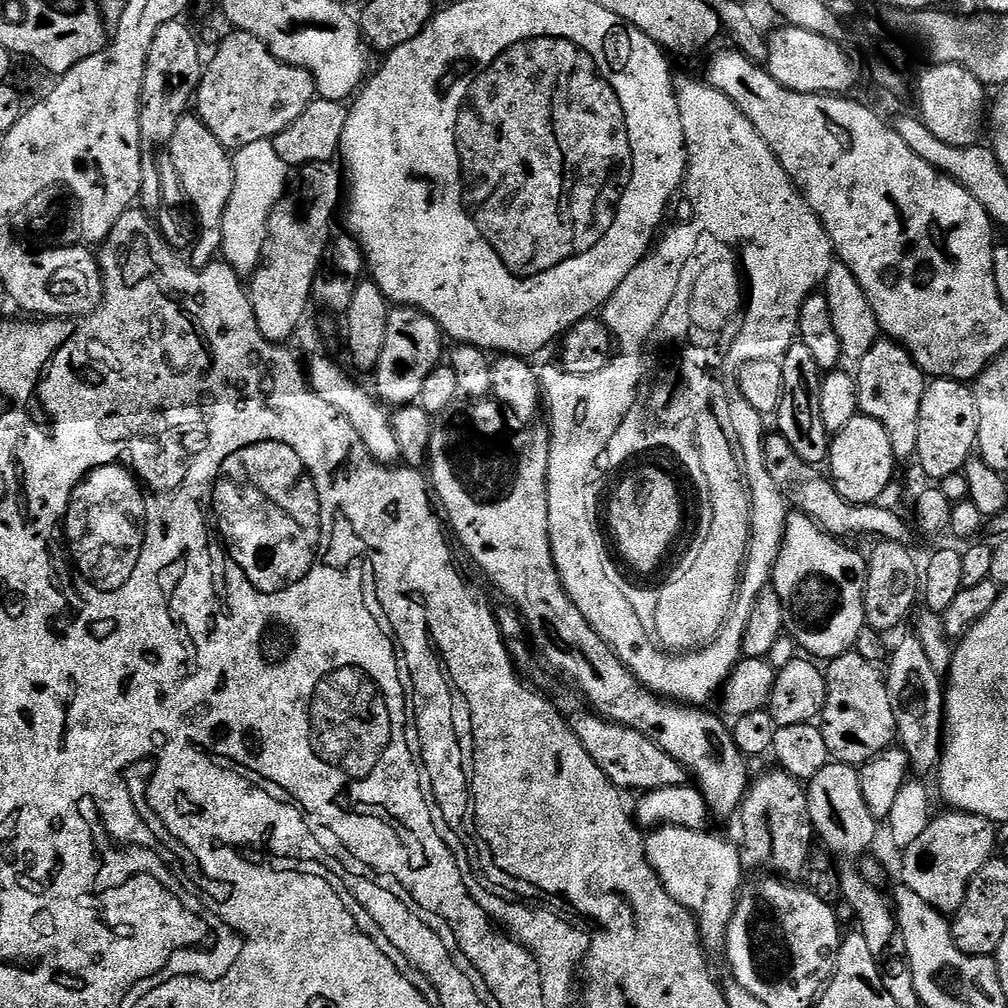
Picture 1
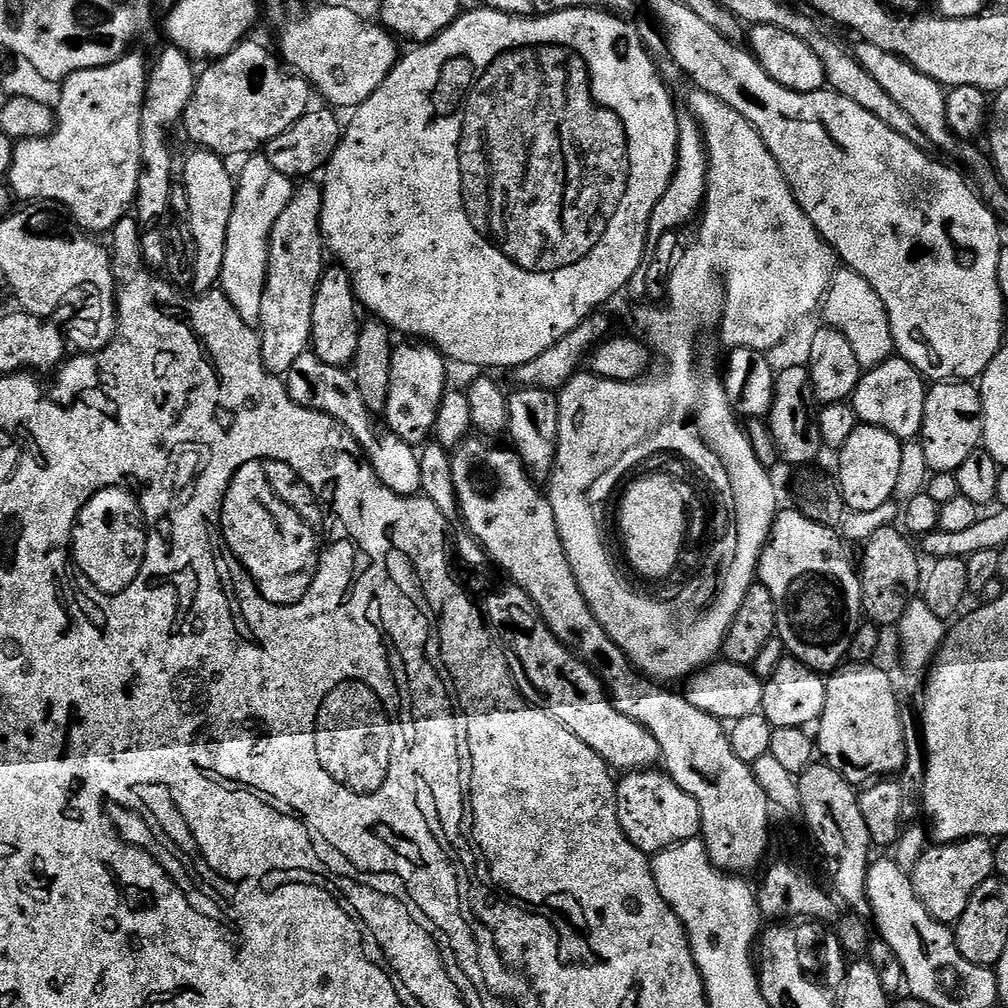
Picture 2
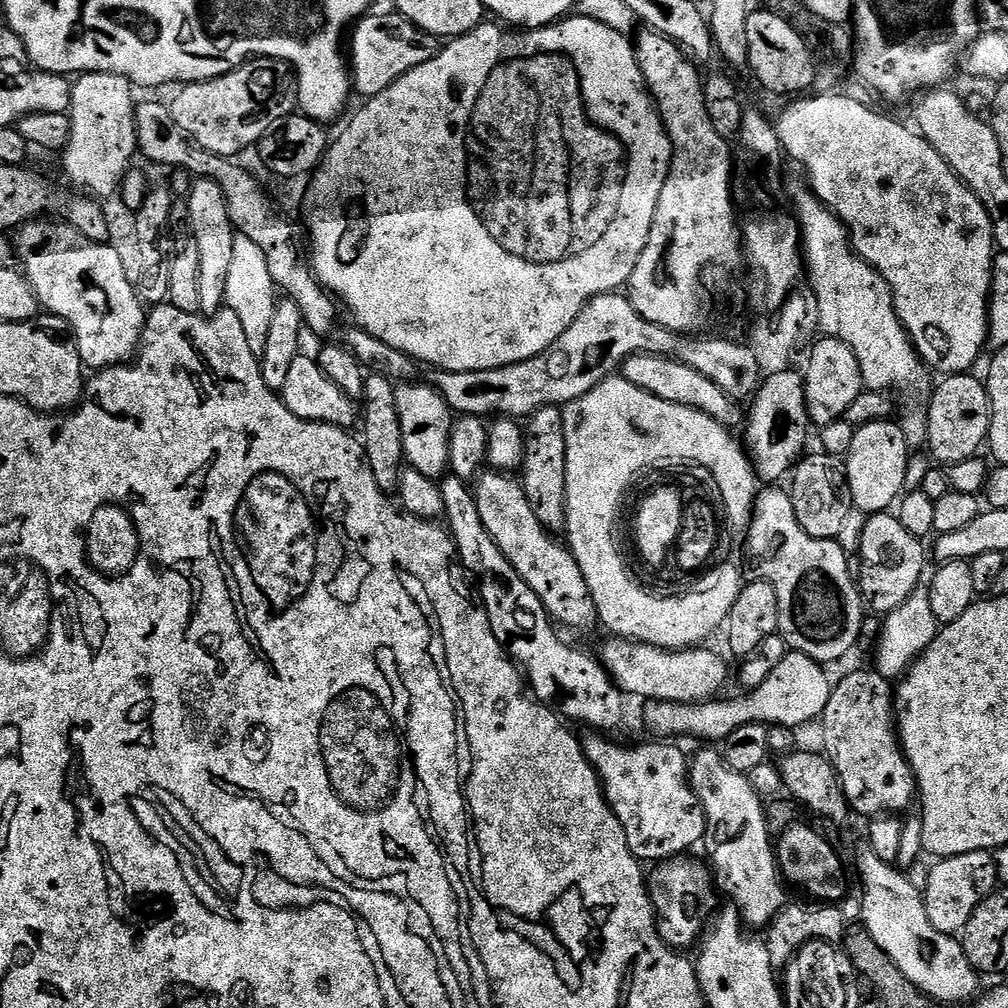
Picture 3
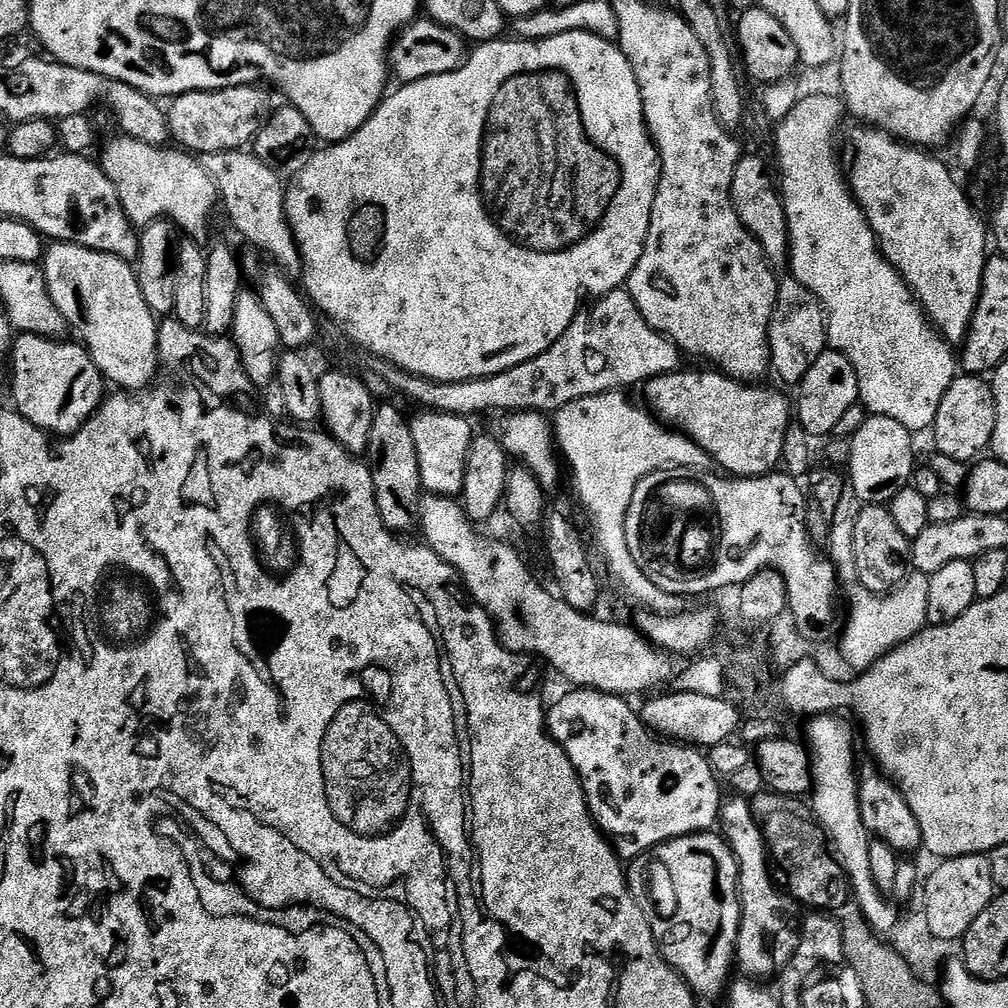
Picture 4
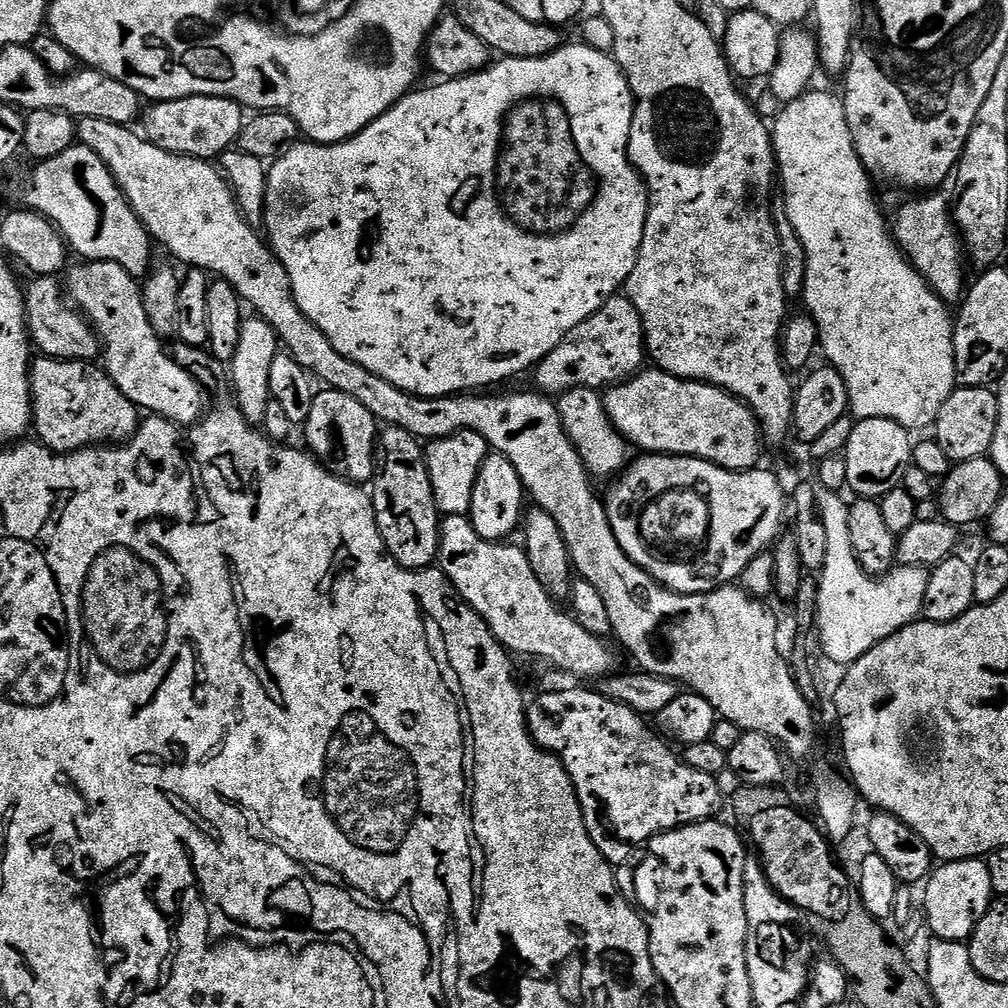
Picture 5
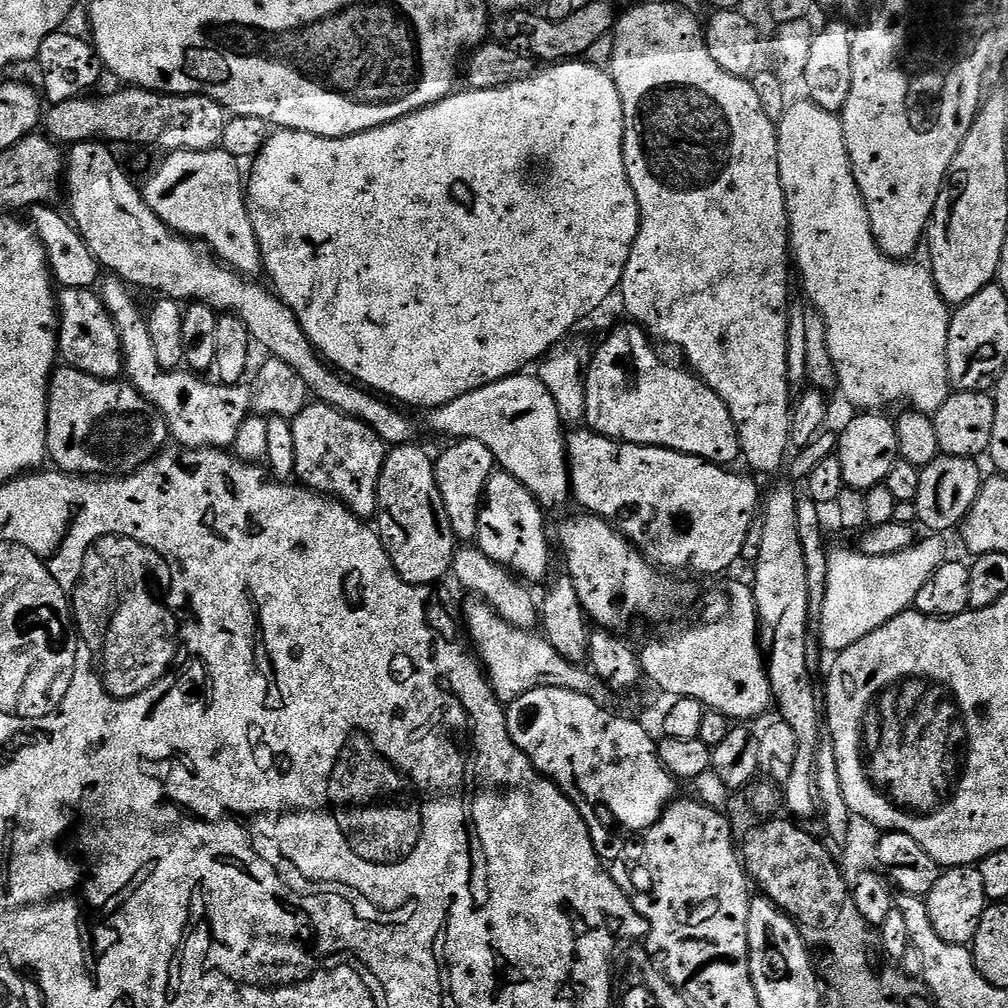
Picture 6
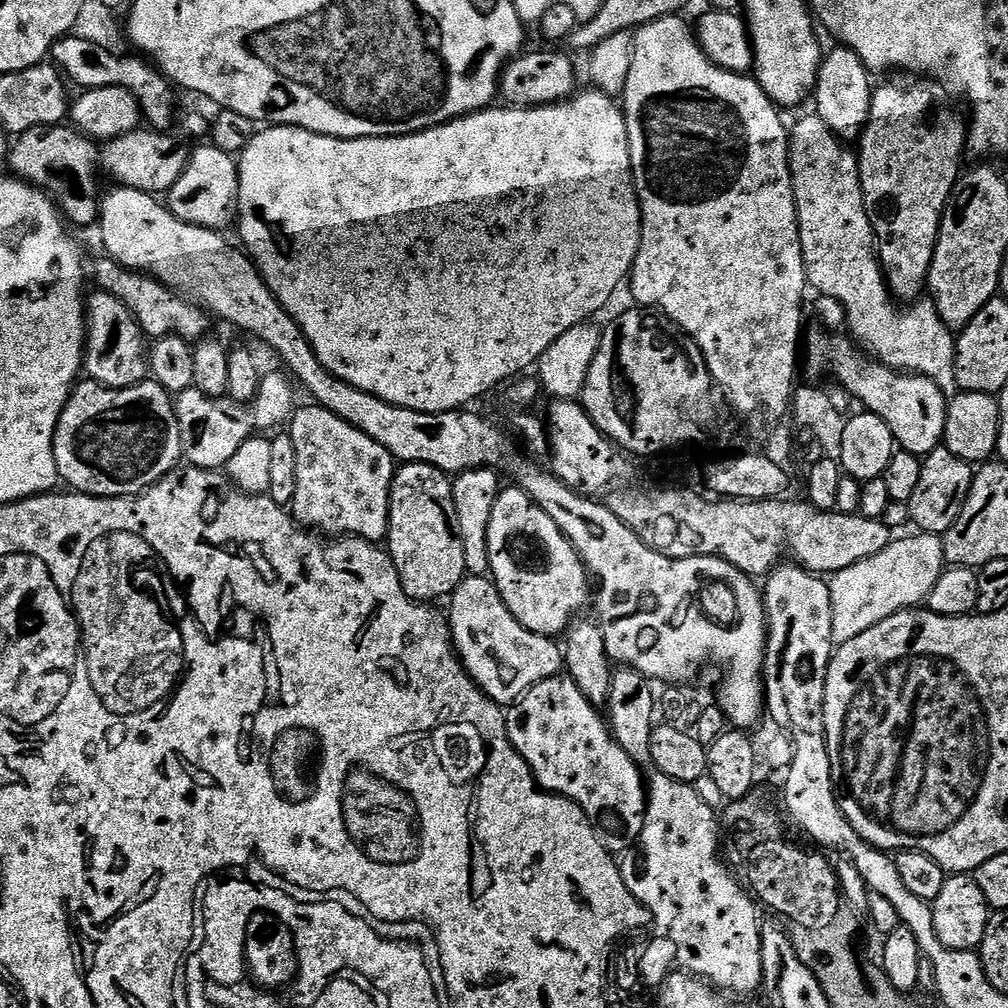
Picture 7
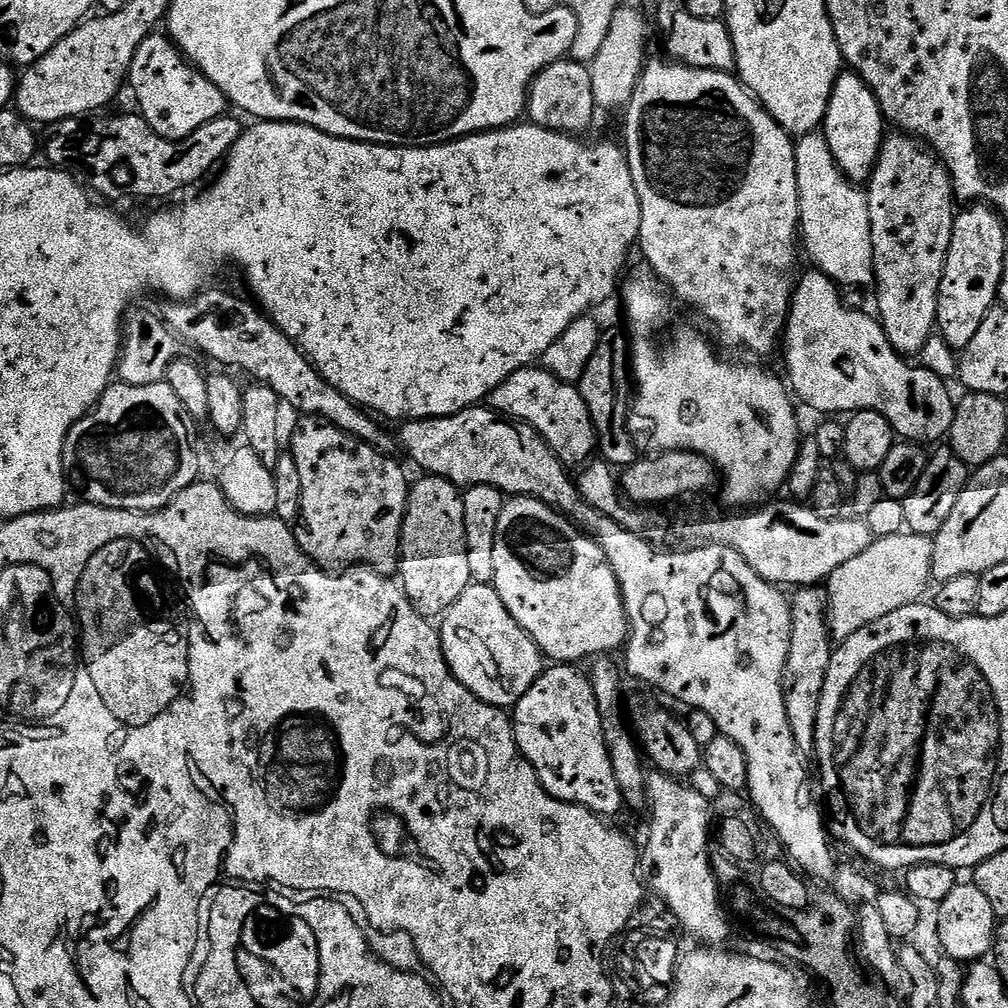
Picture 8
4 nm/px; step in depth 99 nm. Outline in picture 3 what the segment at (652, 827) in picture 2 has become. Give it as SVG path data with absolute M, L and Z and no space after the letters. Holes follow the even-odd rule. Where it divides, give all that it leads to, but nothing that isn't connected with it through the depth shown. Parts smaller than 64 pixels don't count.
M592 734L592 737L587 741L583 741L584 753L586 758L592 764L592 769L600 775L600 784L604 787L604 796L608 800L608 805L611 806L612 812L618 818L618 822L622 822L624 833L626 834L626 842L630 846L630 850L641 862L667 862L673 858L680 858L685 855L687 848L692 848L695 844L699 845L704 838L704 811L700 805L700 800L694 794L690 783L690 760L680 748L675 748L672 742L650 742L652 744L640 744L637 748L627 748L624 744L615 744L612 738L604 734Z

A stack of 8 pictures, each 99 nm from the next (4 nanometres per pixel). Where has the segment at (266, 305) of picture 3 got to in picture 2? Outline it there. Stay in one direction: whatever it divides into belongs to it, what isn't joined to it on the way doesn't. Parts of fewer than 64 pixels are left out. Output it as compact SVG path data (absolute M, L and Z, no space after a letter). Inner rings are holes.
M249 155L243 164L244 169L238 172L236 201L234 202L234 210L230 214L230 230L226 238L226 258L222 258L222 274L218 288L219 291L226 294L226 298L230 298L234 310L238 310L239 316L242 317L242 322L246 322L246 326L259 329L259 315L262 307L263 288L266 286L267 280L269 240L272 227L278 221L278 216L286 209L287 204L291 202L294 184L286 174L278 174L278 170L274 170L267 155Z

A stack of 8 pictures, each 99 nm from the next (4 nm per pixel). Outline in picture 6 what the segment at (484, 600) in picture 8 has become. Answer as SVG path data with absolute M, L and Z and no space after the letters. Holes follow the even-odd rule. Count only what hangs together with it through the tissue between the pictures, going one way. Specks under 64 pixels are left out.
M468 598L464 604L464 616L462 612L462 624L466 629L467 639L484 671L488 673L492 689L501 702L522 698L522 694L530 694L530 690L535 688L565 688L574 690L574 694L588 696L590 702L598 702L598 706L603 708L611 705L610 702L614 699L612 689L602 678L598 678L591 667L562 658L562 654L558 654L558 650L554 650L554 646L550 646L543 635L526 628L514 627L484 600Z

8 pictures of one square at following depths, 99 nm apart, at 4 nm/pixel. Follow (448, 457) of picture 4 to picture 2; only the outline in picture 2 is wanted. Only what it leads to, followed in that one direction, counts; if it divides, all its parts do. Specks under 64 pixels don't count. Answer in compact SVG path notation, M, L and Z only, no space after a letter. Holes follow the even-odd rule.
M400 342L392 349L392 365L390 366L390 388L388 404L385 406L383 415L388 416L387 429L396 436L402 438L402 442L413 446L423 446L433 439L436 430L436 419L438 418L438 410L443 401L446 391L444 379L447 378L448 372L444 369L446 365L446 357L433 348L427 342Z

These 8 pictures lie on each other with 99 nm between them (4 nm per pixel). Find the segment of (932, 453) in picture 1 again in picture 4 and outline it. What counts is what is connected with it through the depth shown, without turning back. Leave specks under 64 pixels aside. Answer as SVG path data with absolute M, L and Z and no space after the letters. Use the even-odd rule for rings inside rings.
M960 374L954 382L950 382L950 390L946 390L945 396L942 397L942 406L938 406L930 436L936 439L935 451L939 455L961 462L972 462L989 451L995 425L996 399L991 383L978 376Z

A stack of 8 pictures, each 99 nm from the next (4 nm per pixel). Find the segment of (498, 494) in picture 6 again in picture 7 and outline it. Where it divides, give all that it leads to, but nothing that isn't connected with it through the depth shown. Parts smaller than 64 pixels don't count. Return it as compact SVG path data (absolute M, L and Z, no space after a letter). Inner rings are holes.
M505 487L494 502L494 514L490 514L490 530L488 531L488 566L490 579L502 594L502 602L534 634L560 638L567 633L570 625L581 615L584 607L590 604L590 577L584 568L580 555L574 546L554 526L554 518L546 514L519 488Z

